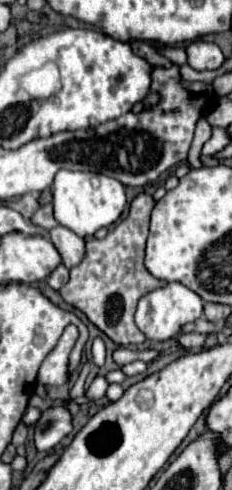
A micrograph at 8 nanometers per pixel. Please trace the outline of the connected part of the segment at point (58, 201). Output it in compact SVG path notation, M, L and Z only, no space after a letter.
M60 169L60 173L56 173L52 183L52 195L54 195L52 205L56 221L72 229L80 237L94 235L100 227L110 227L112 223L116 223L116 219L122 215L126 207L124 185L118 179L90 171Z

